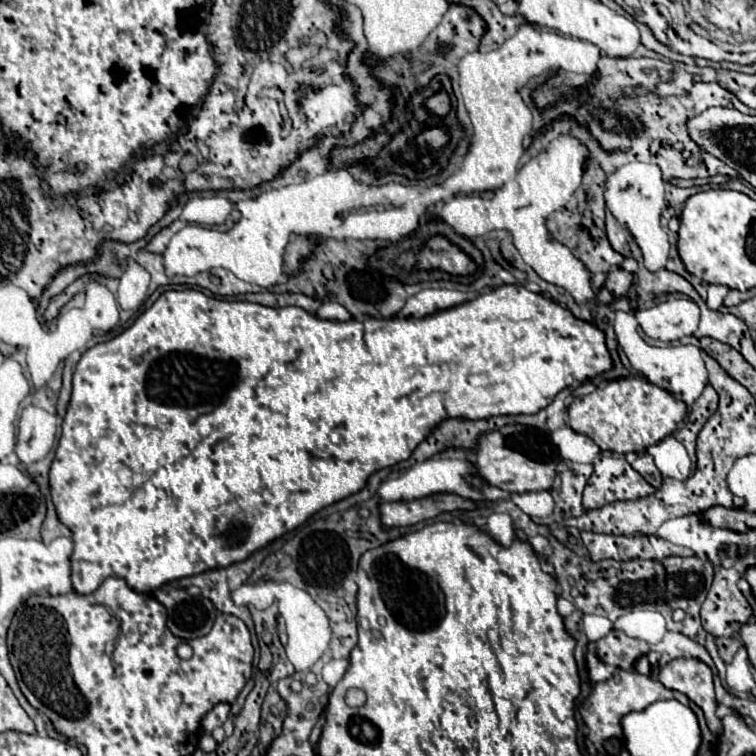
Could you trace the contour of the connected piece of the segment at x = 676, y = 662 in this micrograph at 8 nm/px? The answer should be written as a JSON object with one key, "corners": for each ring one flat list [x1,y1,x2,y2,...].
{"corners":[[695,657,673,659,661,669,659,681,667,689,685,693,695,705,699,705,705,713,705,721,713,735,723,733,723,725,719,717,715,723,717,701,715,701,715,691,713,691,713,675,711,675,711,669,703,661,695,661]]}

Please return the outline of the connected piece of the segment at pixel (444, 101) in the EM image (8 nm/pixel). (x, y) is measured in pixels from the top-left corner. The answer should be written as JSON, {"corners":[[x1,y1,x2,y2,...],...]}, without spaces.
{"corners":[[437,93,437,95,433,95,429,101,427,101,427,107,433,111,433,113,437,113,437,115,445,115,447,111,449,111,449,97,445,95,445,93]]}

